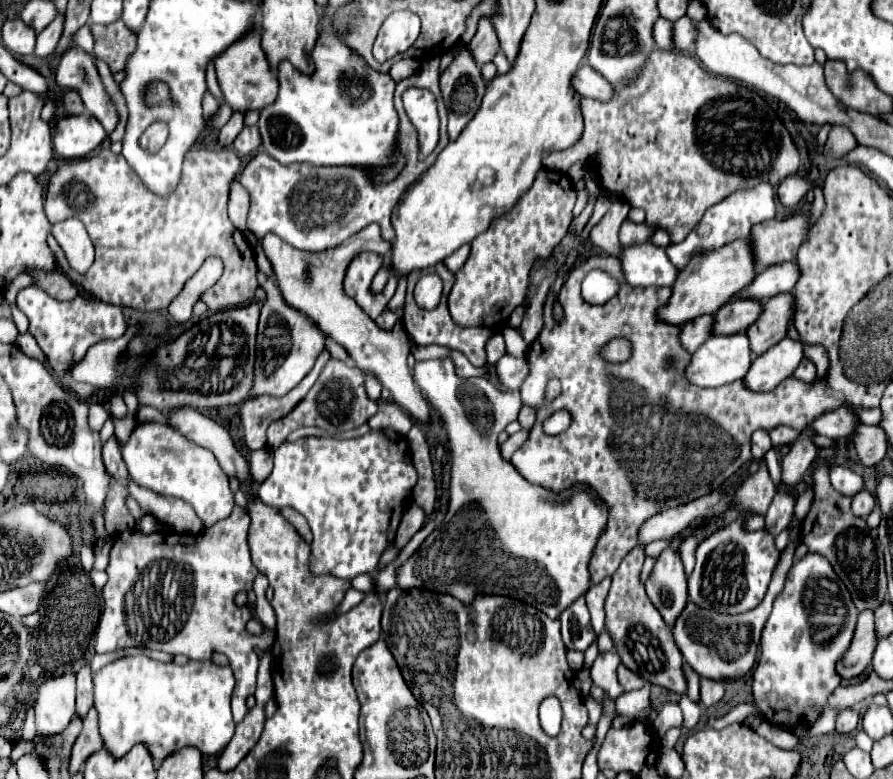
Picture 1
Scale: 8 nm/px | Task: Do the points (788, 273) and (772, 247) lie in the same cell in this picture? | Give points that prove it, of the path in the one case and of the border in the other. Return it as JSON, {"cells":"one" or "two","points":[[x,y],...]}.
{"cells":"two","points":[[758,272],[768,268],[768,266],[773,266],[774,264],[781,264],[784,262],[791,262],[793,260],[796,260]]}

